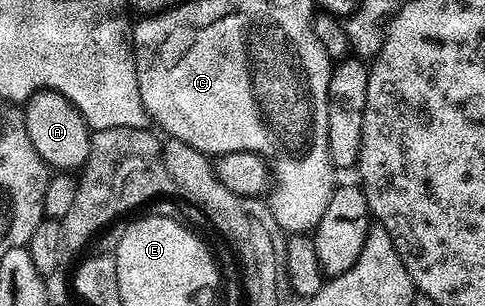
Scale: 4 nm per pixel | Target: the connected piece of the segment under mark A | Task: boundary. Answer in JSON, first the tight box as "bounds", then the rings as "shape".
{"bounds":[24,90,91,172],"shape":[[[39,90],[24,103],[27,136],[39,152],[45,165],[57,172],[73,172],[84,166],[89,155],[91,131],[84,116],[74,108],[73,102],[58,90]]]}

